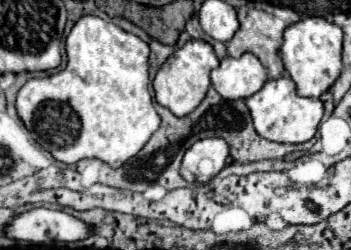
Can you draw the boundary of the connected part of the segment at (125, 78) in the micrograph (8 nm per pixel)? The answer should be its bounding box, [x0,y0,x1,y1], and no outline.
[16,16,160,168]

